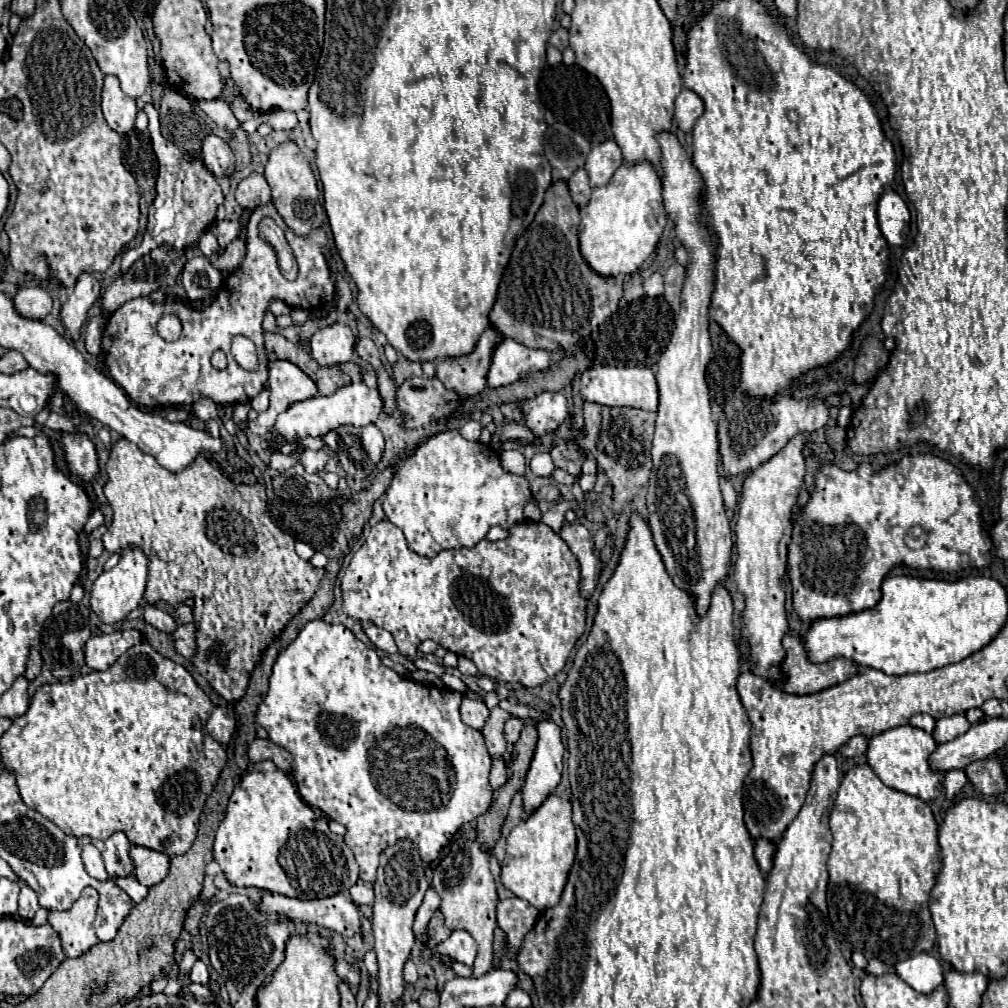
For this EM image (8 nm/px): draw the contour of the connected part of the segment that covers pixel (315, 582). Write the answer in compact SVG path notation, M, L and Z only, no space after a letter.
M128 439L112 445L106 461L108 481L104 495L114 511L112 525L104 533L104 549L116 553L128 543L142 547L150 559L150 577L144 599L150 603L166 601L178 607L186 597L194 599L194 625L198 653L192 659L194 667L210 681L210 685L226 701L238 701L248 687L250 673L260 659L260 653L274 641L284 625L306 605L320 587L324 569L304 561L294 551L294 537L284 533L268 517L268 501L264 485L238 485L222 475L218 465L206 457L196 457L186 469L170 473L152 455L140 453Z

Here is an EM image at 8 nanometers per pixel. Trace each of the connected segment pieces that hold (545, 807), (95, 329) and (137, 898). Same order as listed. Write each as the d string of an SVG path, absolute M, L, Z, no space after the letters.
M548 795L546 801L508 835L506 857L502 863L502 883L516 897L528 901L536 909L556 905L568 879L568 871L576 855L576 827L572 823L570 801Z
M92 317L84 327L84 345L90 355L100 355L100 335L102 335L104 323L106 323L106 317Z
M124 877L124 879L116 879L116 883L130 895L130 899L134 901L134 903L140 903L146 895L148 895L148 887L144 887L144 885L140 885L136 879L132 879L132 877Z

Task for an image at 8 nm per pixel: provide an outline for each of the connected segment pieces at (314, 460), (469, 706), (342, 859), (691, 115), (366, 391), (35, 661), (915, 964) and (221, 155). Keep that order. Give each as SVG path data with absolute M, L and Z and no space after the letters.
M320 449L320 451L304 451L302 457L300 457L300 463L304 465L304 469L308 473L320 473L326 467L328 459L330 457L328 457L326 449Z
M464 699L460 705L460 713L462 713L462 721L472 727L472 729L482 729L484 721L488 717L488 707L480 701L472 701L472 699Z
M272 761L250 763L242 781L234 787L226 815L214 837L214 859L222 867L228 883L236 887L256 887L298 899L328 897L332 893L348 891L358 881L358 865L344 839L328 829L328 819L318 817L316 811L304 803L296 785L286 773L276 769Z
M682 89L682 93L676 97L676 125L678 129L682 129L684 133L690 133L694 129L696 119L704 113L704 103L702 99L690 91L690 89Z
M350 383L340 387L334 395L330 397L322 397L316 395L308 401L300 401L296 405L292 405L292 409L284 411L278 419L276 419L276 429L274 429L274 439L268 443L270 451L276 451L276 439L298 439L298 437L322 437L324 433L340 427L340 425L354 425L354 427L364 427L370 425L378 419L378 415L382 413L382 399L378 389L370 389L366 387L366 383Z
M30 649L30 657L28 657L28 669L25 671L25 677L28 677L30 681L41 672L43 665L43 659L40 657L40 651L38 649Z
M920 953L906 961L892 965L894 973L906 981L918 993L932 993L944 981L944 971L940 961L930 953Z
M206 135L202 143L202 157L206 167L216 175L232 175L234 173L234 153L230 151L228 143L222 141L218 135Z

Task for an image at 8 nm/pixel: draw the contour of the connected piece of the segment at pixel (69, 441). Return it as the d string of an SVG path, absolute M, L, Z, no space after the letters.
M64 433L62 447L66 451L66 461L68 461L72 473L80 475L86 481L98 473L96 449L94 449L94 443L86 435L72 437L72 435Z

